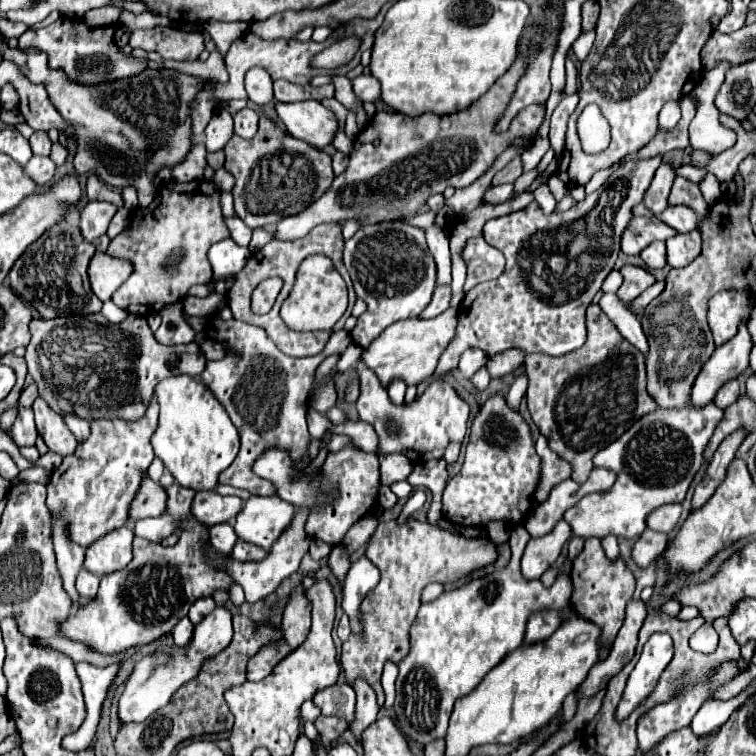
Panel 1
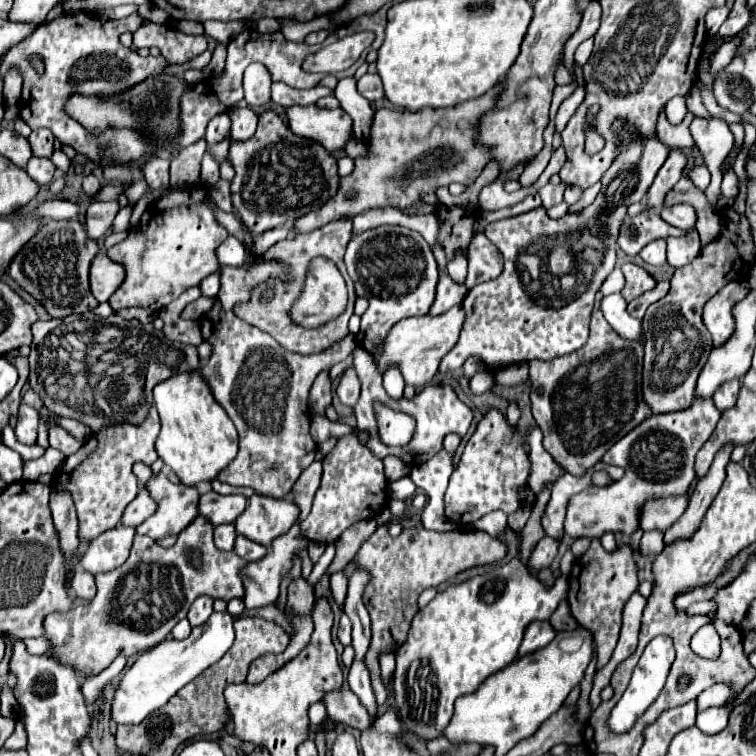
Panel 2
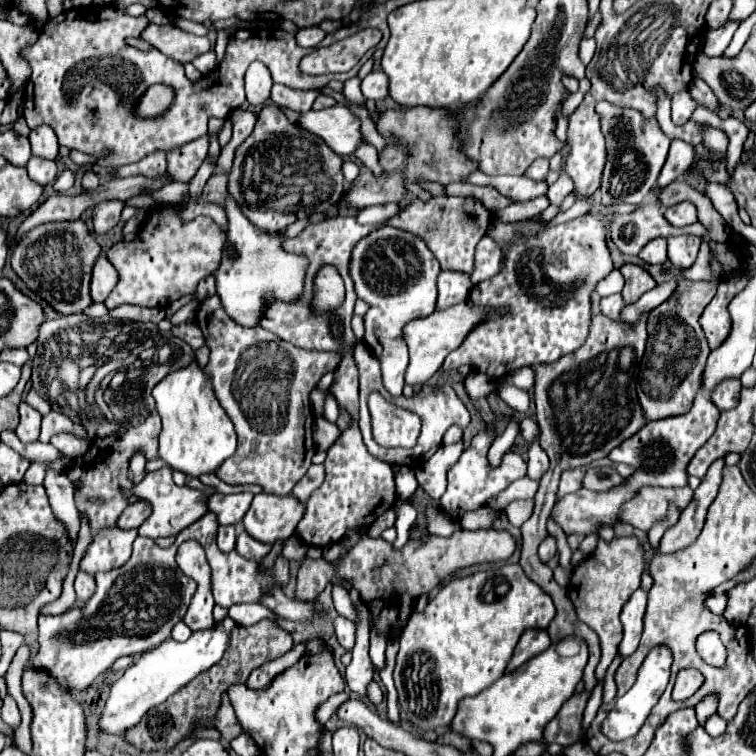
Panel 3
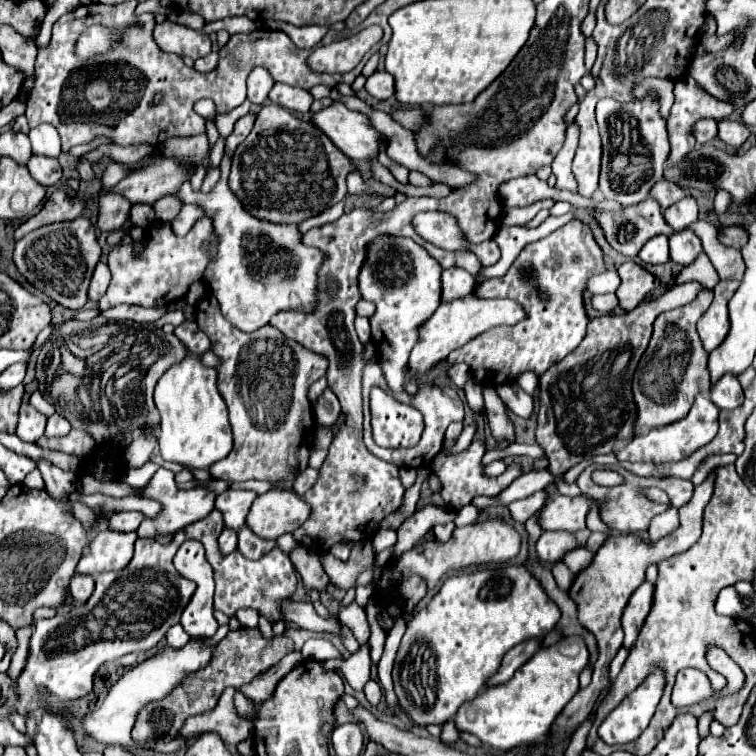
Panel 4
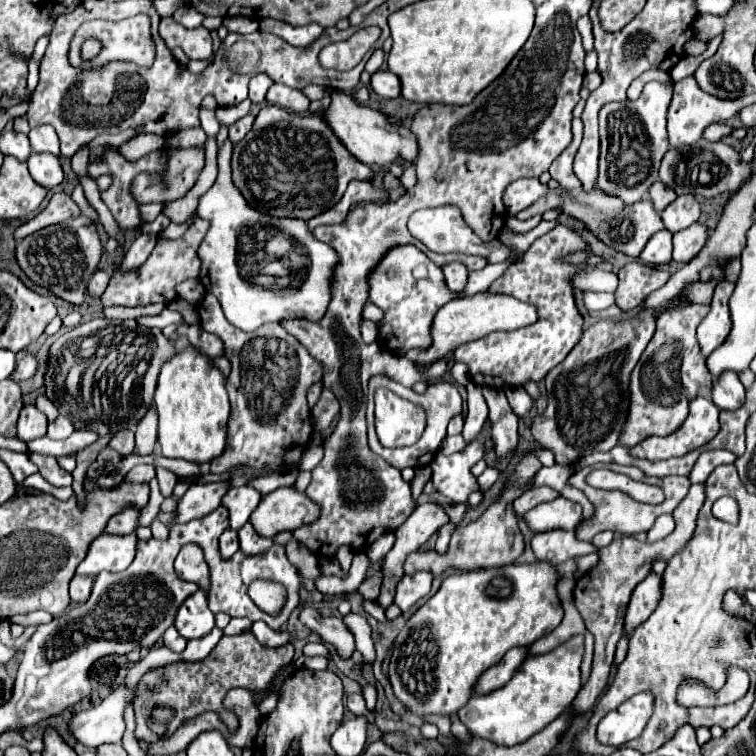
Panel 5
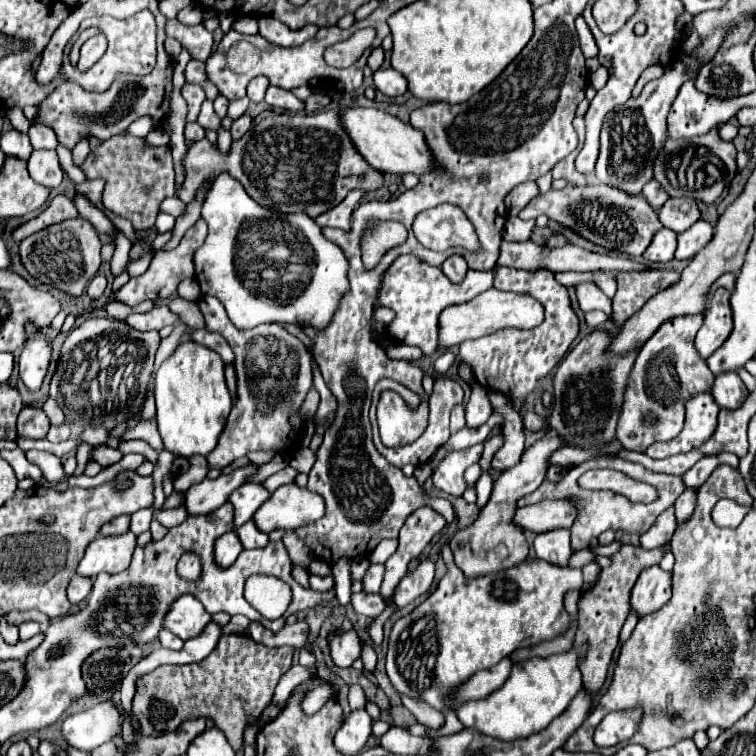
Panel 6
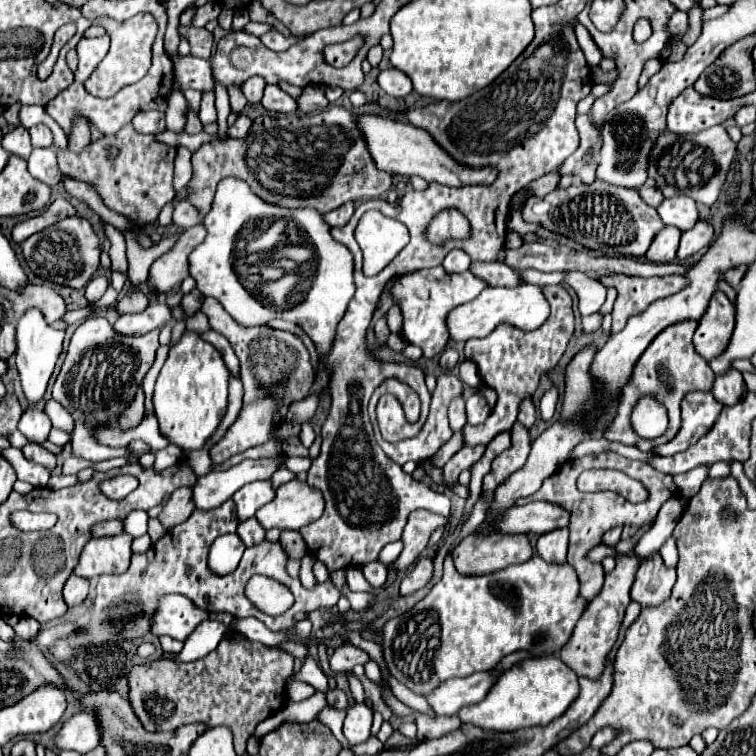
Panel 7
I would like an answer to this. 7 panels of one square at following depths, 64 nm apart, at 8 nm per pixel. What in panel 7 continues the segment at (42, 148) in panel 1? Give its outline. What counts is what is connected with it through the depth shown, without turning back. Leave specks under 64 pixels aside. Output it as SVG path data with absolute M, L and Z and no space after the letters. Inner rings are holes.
M36 124L28 132L32 136L32 146L36 146L36 148L48 148L48 146L52 146L52 132L50 132L48 126Z

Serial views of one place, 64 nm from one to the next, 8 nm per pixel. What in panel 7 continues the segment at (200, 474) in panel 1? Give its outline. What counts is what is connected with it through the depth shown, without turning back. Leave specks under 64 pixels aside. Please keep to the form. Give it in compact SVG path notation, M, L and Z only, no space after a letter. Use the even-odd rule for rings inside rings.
M186 330L182 338L172 344L170 354L156 380L152 402L162 434L186 452L202 448L226 414L228 378L230 372L218 350L210 342L202 340L198 332Z

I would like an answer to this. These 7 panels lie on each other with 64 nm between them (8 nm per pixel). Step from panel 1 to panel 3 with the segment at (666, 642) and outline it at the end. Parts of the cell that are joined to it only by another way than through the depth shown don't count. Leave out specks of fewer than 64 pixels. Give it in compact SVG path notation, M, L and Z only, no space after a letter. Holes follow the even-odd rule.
M660 646L658 650L654 648L646 656L646 660L644 660L644 664L642 664L642 668L638 672L638 678L636 678L634 686L622 698L616 700L616 706L610 710L610 714L602 722L602 732L604 732L606 738L618 742L618 740L626 740L626 738L632 738L634 734L638 734L638 730L646 722L650 710L656 706L658 698L662 696L662 692L664 692L664 688L668 684L670 664L672 664L672 656L670 656L670 650L666 646Z

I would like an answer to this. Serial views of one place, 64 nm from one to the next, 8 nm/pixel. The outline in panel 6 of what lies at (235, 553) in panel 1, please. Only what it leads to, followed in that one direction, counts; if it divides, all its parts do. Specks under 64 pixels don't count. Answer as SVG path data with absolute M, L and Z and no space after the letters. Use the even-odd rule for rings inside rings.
M246 522L242 526L236 528L236 534L240 536L240 542L244 548L262 548L268 544L268 534L264 534L262 530L256 528L254 522Z

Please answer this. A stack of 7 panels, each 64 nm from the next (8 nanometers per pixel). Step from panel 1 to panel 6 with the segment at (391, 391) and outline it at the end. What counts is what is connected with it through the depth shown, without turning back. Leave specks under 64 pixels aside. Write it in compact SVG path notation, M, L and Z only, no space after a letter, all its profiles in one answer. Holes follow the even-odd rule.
M412 254L400 256L398 262L390 266L390 270L384 276L382 288L378 292L378 300L382 306L388 306L396 312L396 320L386 328L388 336L394 342L418 346L426 356L434 354L438 348L438 316L446 306L462 304L466 300L472 300L480 292L492 288L494 272L492 270L468 270L466 278L460 284L454 284L446 278L446 274L440 268L434 268L430 264L424 264L416 260Z

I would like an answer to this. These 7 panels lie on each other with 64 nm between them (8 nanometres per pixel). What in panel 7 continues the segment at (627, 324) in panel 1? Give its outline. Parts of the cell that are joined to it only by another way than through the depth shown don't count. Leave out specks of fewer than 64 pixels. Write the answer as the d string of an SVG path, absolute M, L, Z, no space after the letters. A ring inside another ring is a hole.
M570 270L570 272L566 272L564 284L576 290L578 300L580 300L578 308L580 308L582 316L590 316L602 308L602 304L606 300L606 288L600 282L588 278L584 272Z

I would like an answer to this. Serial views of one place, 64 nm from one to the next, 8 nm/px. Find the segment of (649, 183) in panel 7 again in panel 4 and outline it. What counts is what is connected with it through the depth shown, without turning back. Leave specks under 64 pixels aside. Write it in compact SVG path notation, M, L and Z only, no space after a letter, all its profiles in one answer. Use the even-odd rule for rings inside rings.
M658 180L658 182L652 186L650 194L652 194L652 198L660 204L662 210L666 210L666 208L672 206L674 202L678 202L678 198L684 198L684 196L686 196L686 192L684 192L680 186L676 186L674 182L666 182L666 180Z

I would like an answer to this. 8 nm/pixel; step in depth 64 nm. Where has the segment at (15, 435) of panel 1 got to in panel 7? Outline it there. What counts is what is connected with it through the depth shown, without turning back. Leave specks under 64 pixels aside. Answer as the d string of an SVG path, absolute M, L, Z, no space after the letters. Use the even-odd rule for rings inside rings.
M28 408L20 422L18 422L18 430L30 440L30 442L44 442L52 430L52 422L46 416L46 412L38 410L38 408Z

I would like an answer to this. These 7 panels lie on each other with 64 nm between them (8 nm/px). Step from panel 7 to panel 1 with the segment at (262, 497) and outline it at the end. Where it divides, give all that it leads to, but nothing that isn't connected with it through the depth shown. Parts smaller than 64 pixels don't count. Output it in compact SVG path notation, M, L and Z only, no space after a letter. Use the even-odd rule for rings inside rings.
M204 490L196 492L194 496L192 516L206 526L216 526L232 520L242 510L242 506L244 502L238 496L220 496L214 490Z

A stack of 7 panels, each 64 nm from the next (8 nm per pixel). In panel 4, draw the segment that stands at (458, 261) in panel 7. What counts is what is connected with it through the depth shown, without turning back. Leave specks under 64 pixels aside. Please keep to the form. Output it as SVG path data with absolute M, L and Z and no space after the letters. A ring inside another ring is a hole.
M454 266L442 272L442 302L450 302L468 296L474 290L474 276Z

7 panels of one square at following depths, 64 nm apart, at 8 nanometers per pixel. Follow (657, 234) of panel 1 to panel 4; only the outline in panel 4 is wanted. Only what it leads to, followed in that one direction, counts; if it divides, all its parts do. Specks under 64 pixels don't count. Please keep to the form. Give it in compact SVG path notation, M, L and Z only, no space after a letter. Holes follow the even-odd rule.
M646 198L644 202L640 204L634 204L634 206L626 206L622 208L620 212L596 212L594 208L588 208L588 212L596 218L596 222L600 224L602 232L604 232L604 238L608 240L610 246L614 246L614 250L618 250L620 254L624 256L638 256L638 252L642 250L642 246L654 238L656 234L666 234L666 236L672 236L674 230L666 224L664 216L662 216L662 210L658 206L658 202L654 198ZM703 220L692 223L691 229L700 238L702 247L716 268L720 280L740 280L744 276L744 260L740 250L734 248L724 248L718 242L716 228Z

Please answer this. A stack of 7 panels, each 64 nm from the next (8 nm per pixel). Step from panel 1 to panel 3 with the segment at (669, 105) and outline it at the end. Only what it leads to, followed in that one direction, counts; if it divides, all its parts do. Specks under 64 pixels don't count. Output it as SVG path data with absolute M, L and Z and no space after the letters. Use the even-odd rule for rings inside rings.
M686 88L686 90L680 90L678 94L672 96L672 122L674 122L676 126L678 126L678 124L680 124L680 126L686 124L686 122L692 118L692 112L694 112L698 106L702 106L702 104L690 96L690 90L688 90L688 88Z

